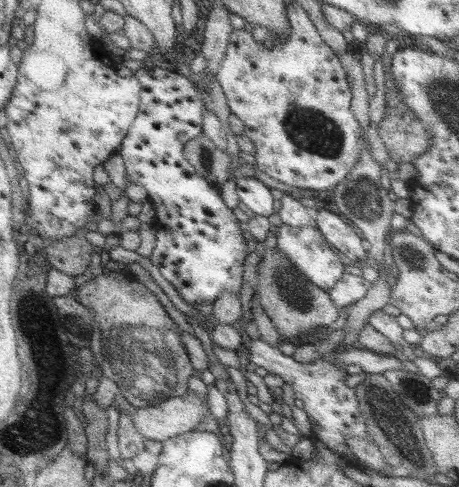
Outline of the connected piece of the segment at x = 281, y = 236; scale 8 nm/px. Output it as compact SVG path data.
M283 223L277 226L277 236L274 250L281 253L285 259L289 259L289 263L297 268L299 273L305 275L305 279L312 283L313 286L329 291L337 280L343 276L344 265L339 258L323 243L320 232L315 227L309 225L301 228L291 228Z

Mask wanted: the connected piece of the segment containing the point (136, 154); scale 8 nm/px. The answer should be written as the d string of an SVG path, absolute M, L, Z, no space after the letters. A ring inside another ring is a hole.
M155 67L151 70L141 68L132 73L133 78L137 78L140 84L140 105L117 152L121 155L127 182L143 186L147 202L154 208L155 226L159 231L148 257L149 262L188 305L212 303L221 293L238 295L243 261L248 256L245 251L246 242L241 237L242 231L237 225L238 220L234 212L223 204L218 191L219 186L209 184L194 173L195 169L183 154L183 145L202 134L200 120L204 102L193 83L175 71L169 72Z

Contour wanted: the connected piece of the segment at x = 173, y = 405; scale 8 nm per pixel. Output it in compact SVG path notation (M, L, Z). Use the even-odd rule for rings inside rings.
M188 389L185 395L170 397L157 406L130 408L129 418L142 437L162 443L169 437L194 430L208 408L205 401Z

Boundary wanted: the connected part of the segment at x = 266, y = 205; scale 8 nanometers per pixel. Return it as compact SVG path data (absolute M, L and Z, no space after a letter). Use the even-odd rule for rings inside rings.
M233 177L233 180L240 204L257 216L267 217L275 213L276 201L269 193L270 188L253 177Z

